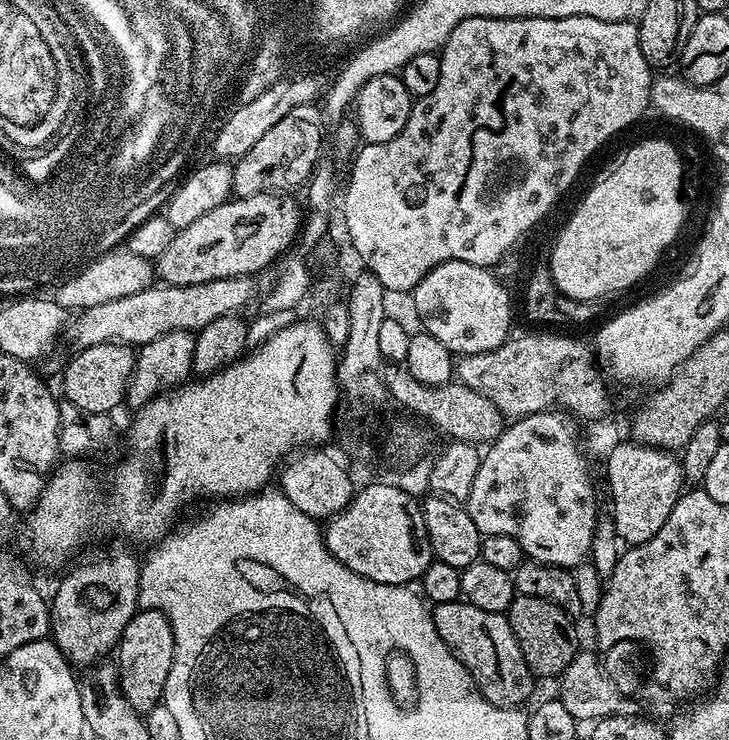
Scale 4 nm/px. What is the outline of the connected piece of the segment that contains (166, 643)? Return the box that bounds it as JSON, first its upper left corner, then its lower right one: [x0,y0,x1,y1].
[119,608,174,714]

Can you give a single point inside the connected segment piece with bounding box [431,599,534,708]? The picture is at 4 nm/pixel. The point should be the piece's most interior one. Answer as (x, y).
(484, 642)

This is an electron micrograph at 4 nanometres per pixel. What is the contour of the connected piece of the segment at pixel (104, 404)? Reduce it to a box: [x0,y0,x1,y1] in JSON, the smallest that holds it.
[64,344,136,414]

